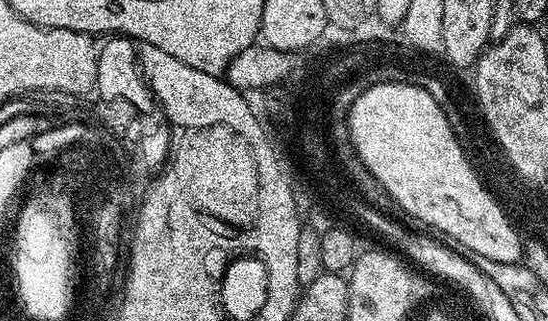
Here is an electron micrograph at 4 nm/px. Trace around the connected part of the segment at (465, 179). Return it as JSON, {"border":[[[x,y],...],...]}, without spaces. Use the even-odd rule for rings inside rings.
{"border":[[[407,80],[377,83],[355,99],[346,122],[350,126],[350,140],[355,146],[355,153],[364,162],[365,168],[385,186],[404,215],[420,218],[425,225],[440,230],[443,236],[465,244],[465,248],[473,248],[473,252],[481,252],[481,256],[489,256],[489,260],[516,264],[524,257],[524,239],[519,238],[515,231],[511,223],[514,221],[468,161],[445,112],[429,92]]]}

